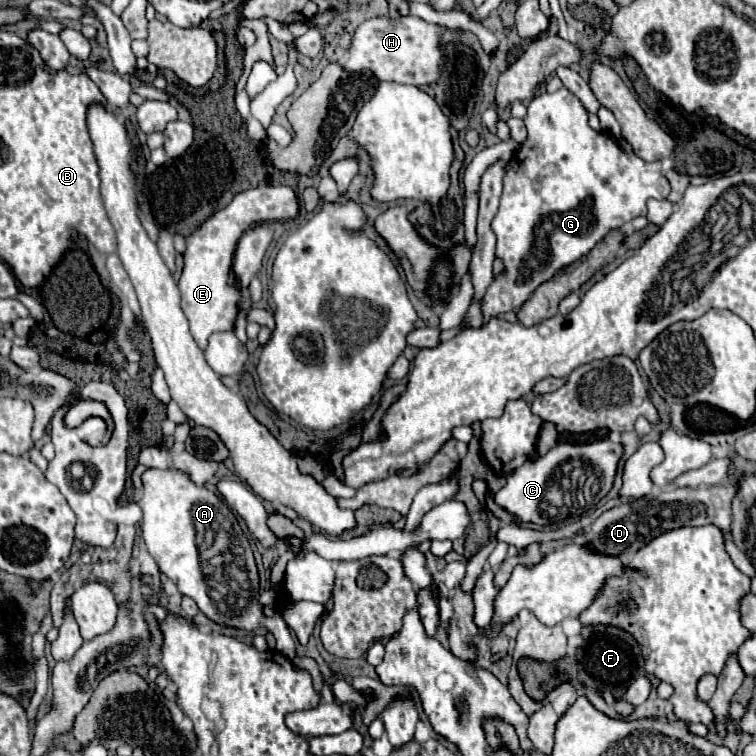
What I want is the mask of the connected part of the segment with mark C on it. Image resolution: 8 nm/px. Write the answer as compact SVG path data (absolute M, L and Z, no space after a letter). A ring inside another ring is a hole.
M610 440L581 445L556 444L546 456L526 460L520 468L508 474L506 486L494 494L494 500L522 522L536 522L544 526L572 522L574 518L582 518L590 512L592 506L610 492L622 454L624 444Z

